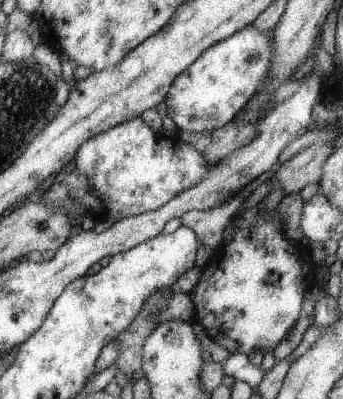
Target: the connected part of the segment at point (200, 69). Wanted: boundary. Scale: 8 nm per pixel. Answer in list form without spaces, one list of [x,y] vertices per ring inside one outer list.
[[[248,25],[242,30],[238,30],[234,36],[218,42],[208,49],[206,53],[198,57],[179,77],[175,84],[171,85],[167,94],[165,104],[167,115],[172,118],[178,131],[191,133],[212,132],[214,128],[222,128],[236,119],[236,114],[251,102],[251,98],[260,90],[262,82],[266,80],[267,73],[272,65],[272,31],[260,32],[254,26]]]

